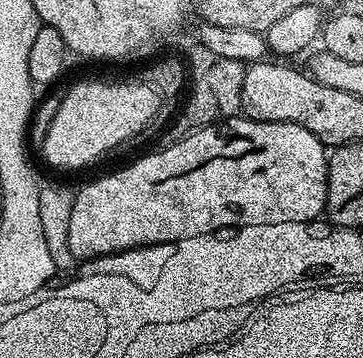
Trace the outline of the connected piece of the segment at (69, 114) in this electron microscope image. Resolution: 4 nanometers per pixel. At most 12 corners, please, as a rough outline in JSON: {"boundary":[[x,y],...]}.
{"boundary":[[141,81],[77,83],[39,151],[85,167],[157,115]]}

